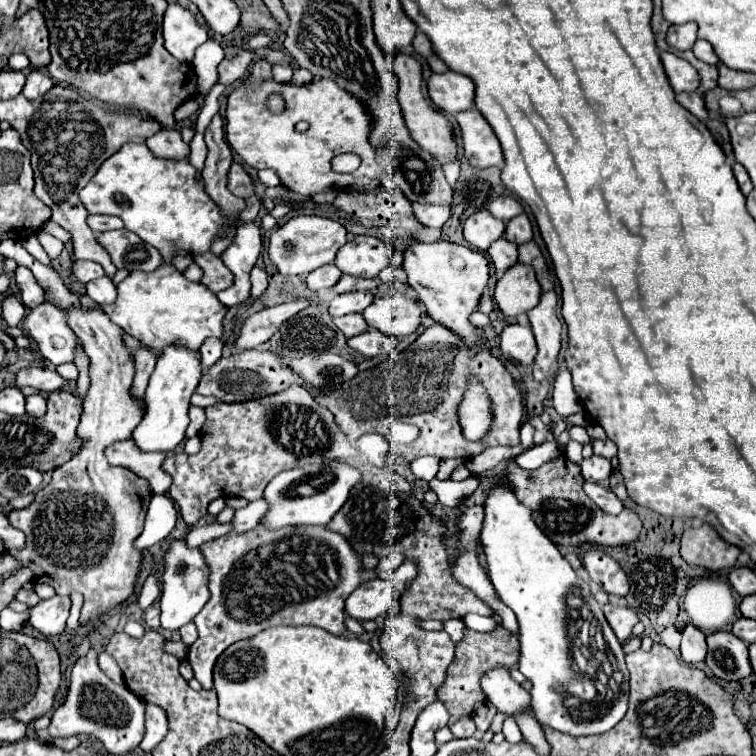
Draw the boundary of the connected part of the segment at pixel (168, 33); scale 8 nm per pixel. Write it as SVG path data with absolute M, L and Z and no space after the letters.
M178 3L168 5L164 15L162 35L164 35L164 47L178 61L186 61L186 63L192 63L196 47L208 41L206 29L198 27L194 15L184 7L180 7Z

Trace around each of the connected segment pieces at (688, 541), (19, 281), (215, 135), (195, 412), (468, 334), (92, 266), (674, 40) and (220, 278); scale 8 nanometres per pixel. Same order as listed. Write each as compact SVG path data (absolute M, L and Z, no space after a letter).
M702 525L700 529L690 527L684 531L680 553L690 565L704 565L706 569L720 571L734 567L740 549L722 541L710 525Z
M18 267L14 281L16 281L16 287L20 291L20 299L26 307L32 309L44 301L44 291L28 267Z
M218 113L212 117L210 125L206 127L204 141L208 145L208 157L202 171L206 193L210 195L212 201L216 201L218 207L222 207L222 213L226 217L234 217L234 221L238 221L238 215L246 207L246 201L234 197L226 189L226 175L228 175L234 155L232 155L230 145L224 139L224 121Z
M190 407L190 425L186 429L186 437L194 437L198 435L200 427L204 425L204 409L202 407Z
M436 241L436 243L412 243L406 251L404 251L404 263L402 269L408 275L408 285L412 289L418 291L420 301L426 305L426 313L436 321L446 325L448 329L452 329L454 333L458 333L460 337L464 337L472 347L482 343L482 329L476 329L470 321L468 315L472 311L478 309L478 299L482 295L480 289L486 289L488 283L488 261L482 253L472 251L470 247L464 245L456 245L456 243L448 243L448 241Z
M76 261L72 267L72 273L76 275L76 279L80 279L82 283L88 283L92 279L98 279L104 275L102 265L94 263L94 261Z
M688 21L682 25L682 33L676 31L678 25L670 25L670 31L668 31L668 45L674 47L674 49L680 49L680 51L686 51L686 49L692 49L694 41L696 41L696 25L694 21Z
M198 253L198 255L194 255L194 261L204 271L200 283L206 285L210 291L218 293L222 289L228 289L234 283L232 271L220 259L216 259L212 253Z

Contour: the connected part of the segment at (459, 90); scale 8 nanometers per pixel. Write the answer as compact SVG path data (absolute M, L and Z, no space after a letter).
M454 71L432 73L428 79L428 95L438 109L450 115L474 107L472 79Z

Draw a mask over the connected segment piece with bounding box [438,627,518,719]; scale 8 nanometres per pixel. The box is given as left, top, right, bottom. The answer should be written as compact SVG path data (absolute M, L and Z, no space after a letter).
M498 627L494 633L476 633L466 629L464 639L456 645L456 657L448 667L448 677L438 691L438 699L444 701L454 719L472 715L474 703L484 699L480 677L494 667L512 667L514 663L518 663L518 639L510 637L502 627Z

